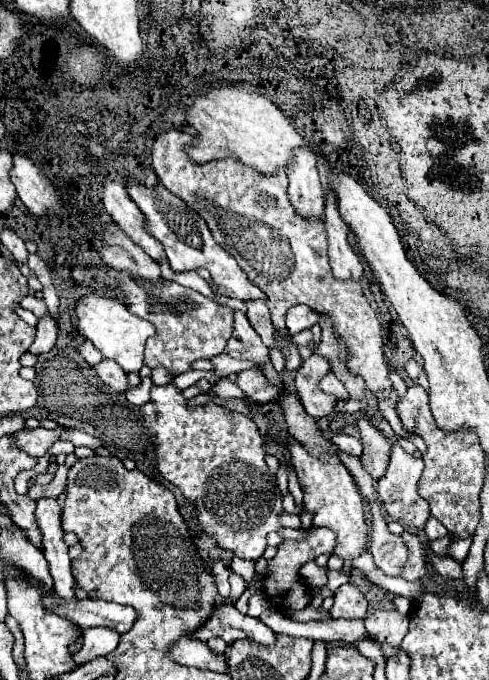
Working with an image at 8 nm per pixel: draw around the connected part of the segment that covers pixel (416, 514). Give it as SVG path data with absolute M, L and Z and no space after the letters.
M385 437L385 441L389 443L389 465L387 465L387 473L377 481L377 493L383 501L383 509L393 517L403 521L405 525L423 531L425 521L429 519L429 507L427 501L419 495L419 477L423 471L423 459L417 459L413 455L407 455L399 443L389 441Z

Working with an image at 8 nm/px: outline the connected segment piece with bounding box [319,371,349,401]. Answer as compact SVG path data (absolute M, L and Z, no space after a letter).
M329 371L327 375L323 375L319 379L319 389L323 389L323 393L327 393L327 395L335 395L335 399L339 399L339 401L349 401L349 393L347 393L345 385L335 377L333 371Z

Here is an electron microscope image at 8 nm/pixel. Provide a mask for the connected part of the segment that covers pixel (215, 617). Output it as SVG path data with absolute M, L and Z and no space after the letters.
M227 599L225 603L219 603L215 607L215 613L195 633L195 637L201 641L209 641L211 637L221 637L227 645L233 645L239 639L249 639L249 641L255 641L257 645L271 647L275 643L277 635L273 633L273 629L269 629L259 619L249 617L249 615L241 615L233 607L233 601Z

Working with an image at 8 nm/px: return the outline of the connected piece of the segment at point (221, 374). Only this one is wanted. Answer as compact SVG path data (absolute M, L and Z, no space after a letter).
M221 353L219 357L213 357L211 359L211 365L213 365L213 373L219 377L219 379L225 379L229 373L239 373L243 369L250 369L256 366L251 361L239 361L239 359L231 359L227 357L225 353Z

